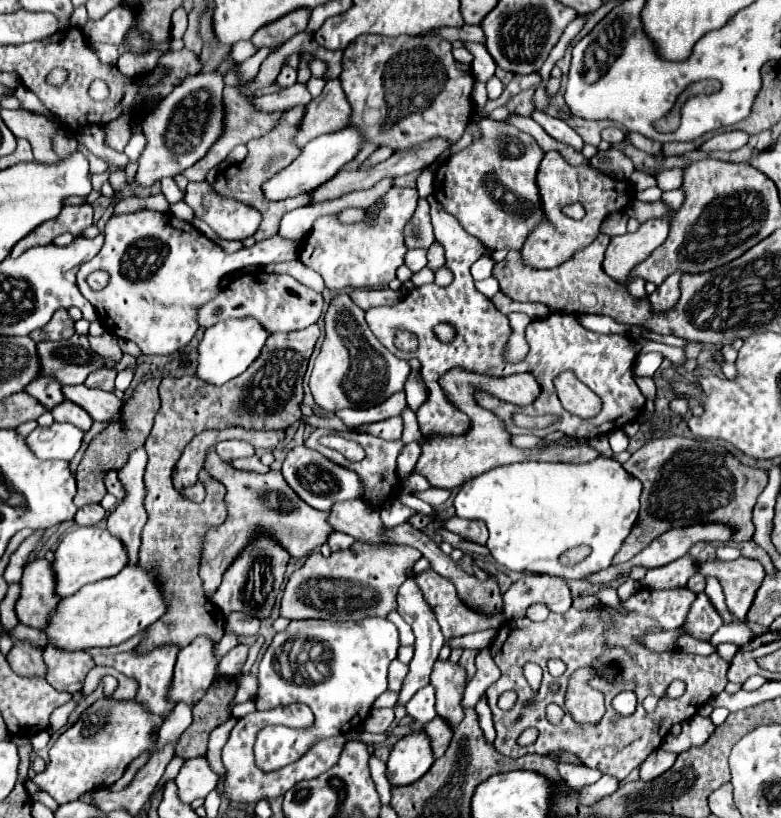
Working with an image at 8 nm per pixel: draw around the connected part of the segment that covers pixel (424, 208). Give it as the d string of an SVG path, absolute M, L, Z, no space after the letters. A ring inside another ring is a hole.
M419 198L414 217L403 231L404 243L408 249L428 249L434 243L430 207L425 198Z

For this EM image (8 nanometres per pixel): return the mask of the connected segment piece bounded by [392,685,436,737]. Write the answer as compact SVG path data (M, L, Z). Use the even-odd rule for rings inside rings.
M426 685L410 699L410 703L406 703L406 711L410 717L414 717L416 723L412 727L396 727L392 733L396 737L404 737L414 731L422 731L422 727L436 717L434 703L436 703L436 689L432 685Z

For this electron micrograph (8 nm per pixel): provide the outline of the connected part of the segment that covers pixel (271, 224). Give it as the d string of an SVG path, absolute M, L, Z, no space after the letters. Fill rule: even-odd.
M296 105L292 109L288 109L282 119L278 121L278 125L266 135L266 137L260 137L260 139L254 139L250 141L246 147L248 147L248 155L242 163L234 163L230 167L224 167L218 171L212 187L216 193L224 195L224 197L232 197L232 199L238 199L238 201L244 201L246 205L254 205L260 213L262 213L262 223L258 227L258 231L254 233L254 239L268 239L272 235L278 233L280 229L280 219L284 213L296 209L296 207L304 207L310 203L312 199L312 193L302 193L298 197L290 197L290 199L282 199L282 201L268 201L262 193L262 183L268 181L270 177L274 177L276 173L280 173L282 169L286 169L286 165L290 165L300 149L294 145L294 133L298 133L298 125L302 123L302 113L306 113L306 107L304 105Z

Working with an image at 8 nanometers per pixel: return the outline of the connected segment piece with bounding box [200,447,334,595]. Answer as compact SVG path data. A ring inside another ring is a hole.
M214 447L208 449L204 469L210 471L210 475L228 489L228 519L214 531L208 531L204 541L200 575L204 581L204 591L208 595L212 595L218 589L224 571L230 567L230 563L236 559L242 547L258 533L258 529L266 529L266 533L278 539L286 549L290 549L290 555L294 559L300 559L306 553L320 547L322 543L326 543L328 535L334 531L330 529L330 523L326 523L328 513L310 509L304 501L298 501L298 497L294 497L294 491L286 485L280 471L268 471L264 475L236 471L218 457Z

